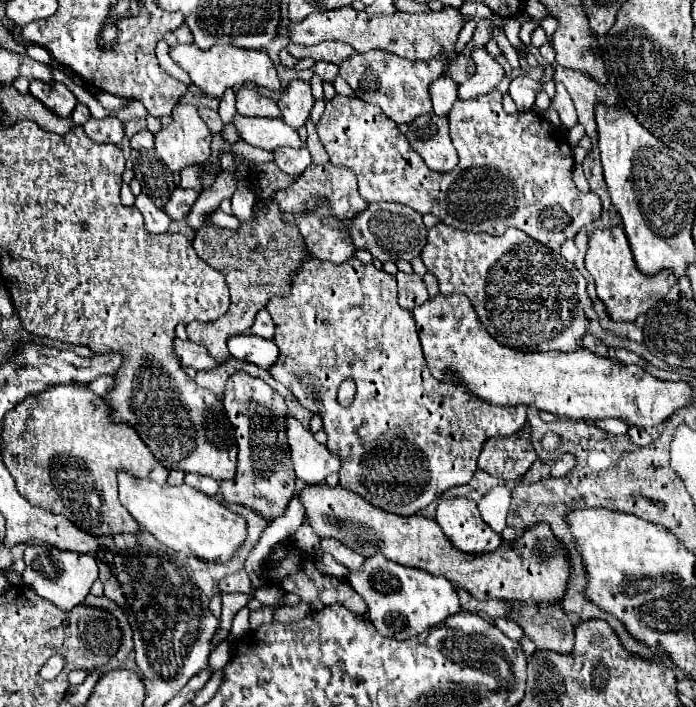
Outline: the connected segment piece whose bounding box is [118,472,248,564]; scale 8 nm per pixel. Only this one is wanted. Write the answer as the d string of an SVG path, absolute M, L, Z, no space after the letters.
M124 472L118 476L118 484L120 502L126 504L134 520L156 540L176 552L192 554L206 562L224 564L238 552L238 548L246 540L248 526L240 514L228 510L222 502L196 488L190 488L188 484L158 486L156 482L136 480Z

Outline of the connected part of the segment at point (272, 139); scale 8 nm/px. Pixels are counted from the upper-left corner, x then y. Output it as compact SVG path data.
M236 114L232 118L232 124L236 126L242 140L262 150L276 150L280 146L300 148L304 144L298 132L294 128L288 128L280 118L246 118L242 114Z

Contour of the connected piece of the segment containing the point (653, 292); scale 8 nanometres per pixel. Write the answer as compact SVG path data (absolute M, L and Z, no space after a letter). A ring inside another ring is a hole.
M614 226L610 230L594 230L590 234L584 266L592 274L596 282L596 294L604 302L606 312L614 322L634 322L640 314L646 314L658 300L662 300L670 286L676 284L676 278L670 272L646 276L636 268L622 226Z

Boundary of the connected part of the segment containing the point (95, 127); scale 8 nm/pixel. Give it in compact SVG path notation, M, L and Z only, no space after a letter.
M108 116L104 120L96 120L96 118L90 118L86 124L84 124L84 130L86 134L94 140L94 142L110 142L110 144L117 145L122 138L124 138L124 125L114 118L114 116Z

